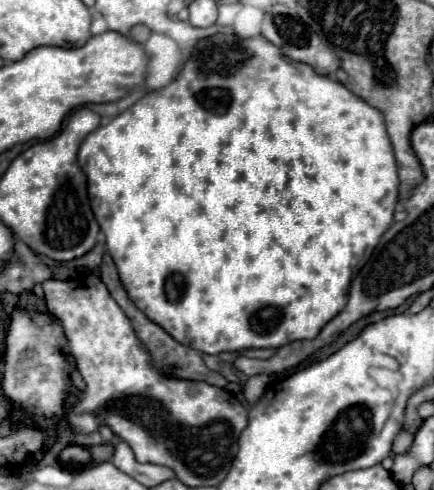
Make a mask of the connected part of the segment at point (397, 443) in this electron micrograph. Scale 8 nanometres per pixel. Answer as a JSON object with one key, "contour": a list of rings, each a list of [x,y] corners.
{"contour":[[[402,430],[402,432],[396,436],[396,440],[394,440],[394,454],[404,454],[404,452],[408,452],[410,446],[412,446],[412,442],[414,442],[414,434]]]}

